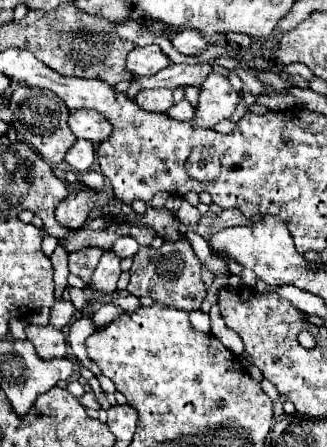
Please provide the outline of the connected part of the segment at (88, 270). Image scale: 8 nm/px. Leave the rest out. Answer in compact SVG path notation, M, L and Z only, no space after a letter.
M90 246L90 248L82 248L78 252L72 252L70 254L70 272L80 276L84 282L90 280L98 260L102 258L102 252L106 252L104 248L96 248L96 246Z

